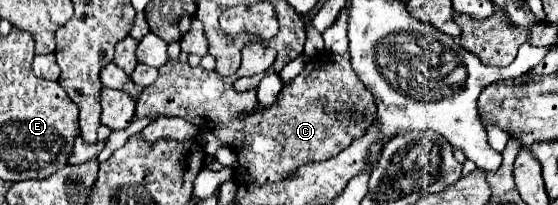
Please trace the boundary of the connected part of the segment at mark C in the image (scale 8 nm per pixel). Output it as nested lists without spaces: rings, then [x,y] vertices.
[[[328,50],[316,54],[308,60],[304,70],[284,84],[276,102],[272,106],[260,106],[256,90],[236,92],[232,82],[236,78],[220,76],[216,70],[208,72],[200,66],[192,68],[188,64],[180,64],[178,60],[168,60],[158,68],[160,76],[154,84],[146,86],[136,104],[136,118],[160,118],[160,116],[180,116],[200,130],[208,130],[208,124],[218,128],[212,130],[218,140],[228,142],[238,158],[238,168],[234,168],[234,180],[240,184],[272,184],[290,178],[302,164],[328,160],[340,154],[352,140],[364,136],[364,132],[376,124],[376,102],[372,102],[372,94],[368,94],[366,86],[356,78],[350,66],[350,54],[344,56],[332,54]]]

